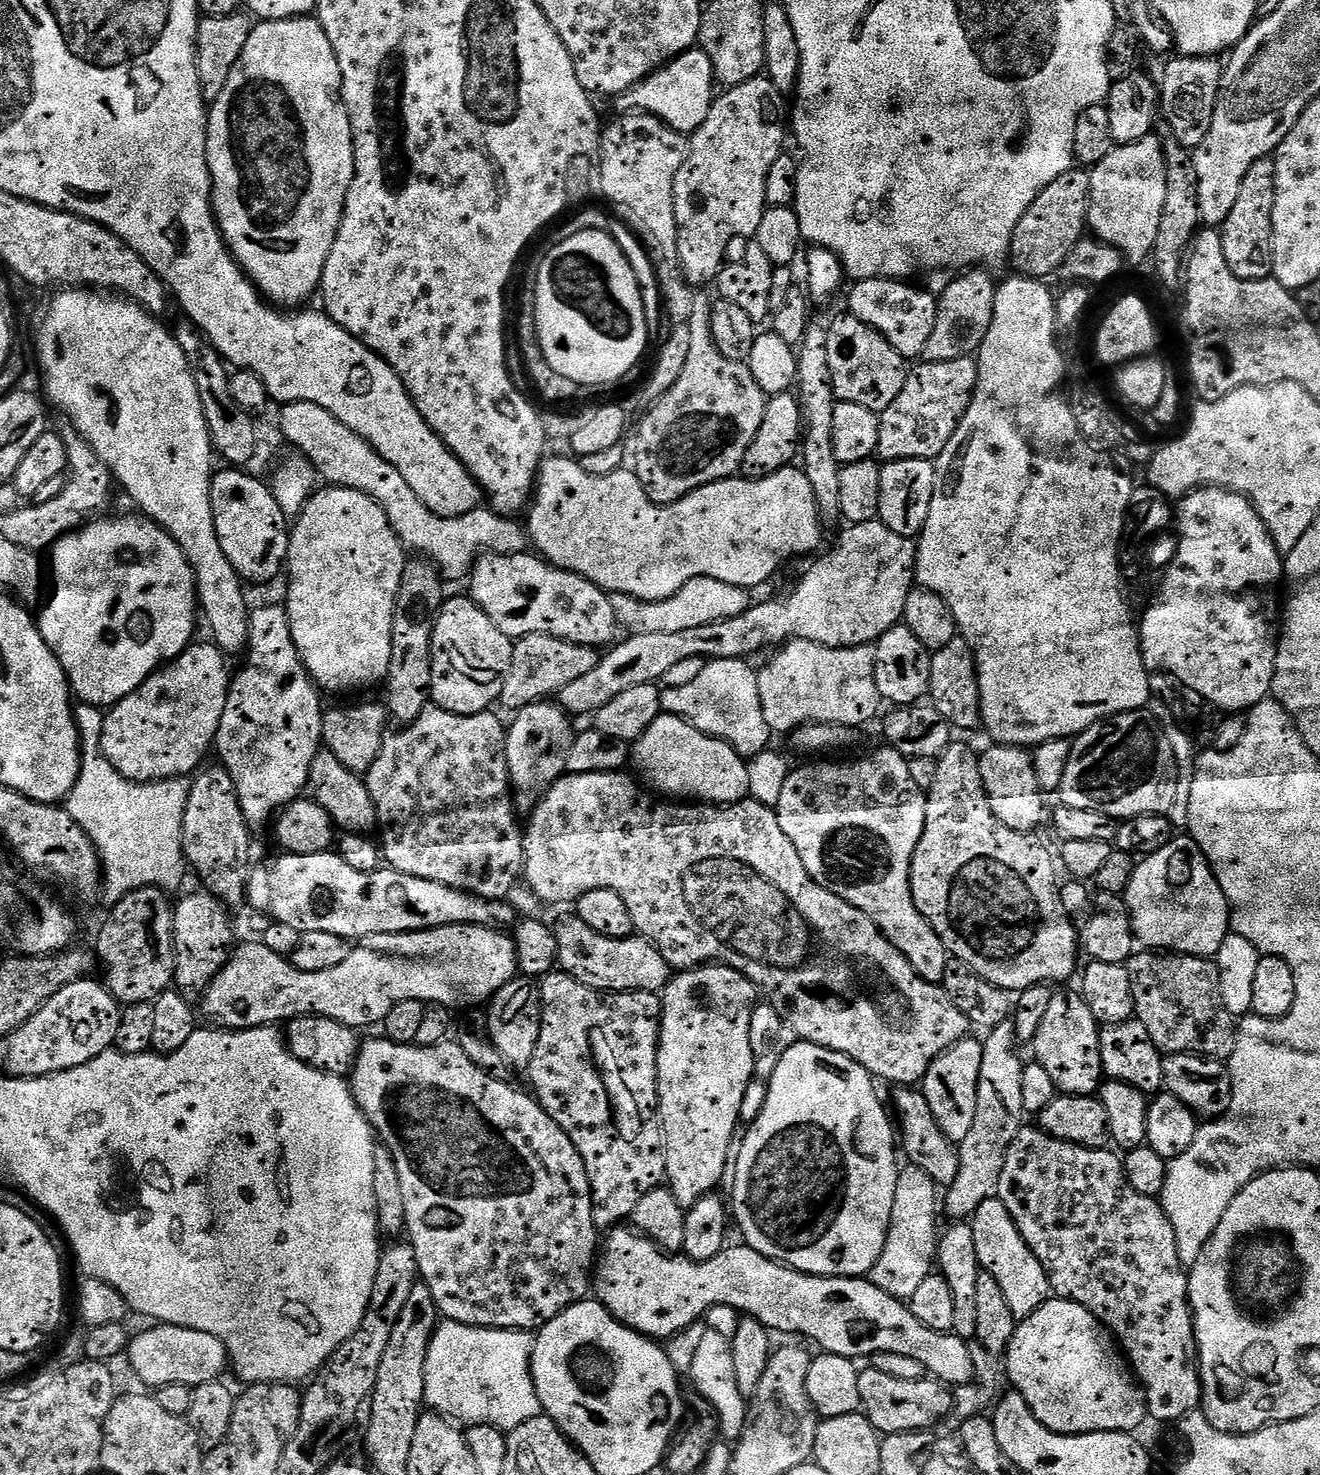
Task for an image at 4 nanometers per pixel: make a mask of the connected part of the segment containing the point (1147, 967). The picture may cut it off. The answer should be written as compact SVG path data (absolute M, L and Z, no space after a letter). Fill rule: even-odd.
M1140 950L1128 961L1130 990L1134 990L1135 1019L1146 1026L1146 1034L1162 1054L1194 1052L1197 1056L1227 1061L1236 1049L1237 1017L1222 1002L1222 978L1215 959L1207 956L1161 954L1156 950Z

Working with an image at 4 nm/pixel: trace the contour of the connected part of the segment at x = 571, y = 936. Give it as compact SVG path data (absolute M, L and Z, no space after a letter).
M568 914L560 925L555 925L554 931L558 942L556 959L559 967L578 982L596 988L600 992L655 992L660 994L667 988L669 980L674 975L674 969L665 962L660 951L639 934L633 934L624 940L606 938L598 934L598 930L590 930L590 926L586 926L586 922L579 920L575 914Z

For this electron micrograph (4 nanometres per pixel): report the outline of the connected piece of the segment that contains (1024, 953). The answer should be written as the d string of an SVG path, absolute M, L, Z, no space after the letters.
M953 742L936 760L936 765L938 766L938 775L934 777L934 786L926 789L928 797L926 826L916 851L916 857L912 859L912 897L914 898L914 906L920 911L922 918L926 918L926 922L930 922L930 926L934 926L938 938L942 938L942 942L948 947L949 953L966 966L973 968L977 974L982 978L986 978L994 986L1004 988L1007 992L1013 994L1019 994L1025 992L1027 988L1033 988L1039 984L1052 986L1055 985L1055 980L1070 979L1076 972L1076 959L1082 956L1082 940L1078 935L1077 925L1072 917L1068 915L1066 906L1060 897L1061 885L1056 884L1056 868L1058 872L1058 864L1053 853L1051 856L1048 853L1047 846L1040 844L1039 835L1010 830L1010 826L1002 826L1002 822L998 822L994 810L990 810L990 802L980 773L980 758L975 751L972 753L966 745Z

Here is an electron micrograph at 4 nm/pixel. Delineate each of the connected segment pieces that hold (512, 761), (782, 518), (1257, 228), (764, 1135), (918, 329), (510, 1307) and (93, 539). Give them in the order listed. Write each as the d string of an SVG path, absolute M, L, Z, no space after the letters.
M556 702L531 704L519 709L515 716L516 721L508 728L508 774L511 787L524 795L521 800L519 797L519 807L528 810L533 807L533 798L543 796L553 782L565 775L574 727L572 728L573 721L568 713Z
M549 455L540 466L534 503L526 512L528 538L531 547L549 564L594 582L609 594L621 592L646 602L658 602L678 594L686 582L699 576L756 590L791 556L811 557L824 536L814 486L796 466L756 478L760 480L719 480L683 496L676 504L662 505L649 498L635 471L595 476L582 470L579 459L565 456Z
M1269 158L1254 162L1250 174L1242 178L1242 191L1230 218L1226 218L1219 229L1222 238L1222 250L1226 253L1226 262L1230 270L1243 280L1266 280L1274 270L1274 198L1276 197L1276 162Z
M798 1042L794 1046L784 1048L779 1056L780 1061L772 1072L772 1080L767 1081L766 1106L762 1106L762 1114L758 1114L754 1123L747 1125L745 1132L748 1133L745 1134L744 1141L742 1141L742 1136L738 1151L734 1156L736 1177L732 1180L730 1212L734 1217L735 1227L736 1224L740 1227L740 1232L744 1235L743 1243L747 1247L758 1250L758 1254L776 1260L779 1264L786 1264L799 1272L808 1272L812 1276L867 1277L871 1273L874 1262L878 1262L882 1254L882 1246L886 1246L890 1214L894 1210L894 1190L898 1190L898 1174L900 1173L898 1163L896 1164L898 1132L894 1127L893 1117L886 1104L886 1109L884 1109L884 1104L880 1101L875 1086L872 1085L874 1083L872 1073L866 1071L861 1064L854 1062L846 1054L826 1050L817 1044Z
M870 278L869 280L857 280L847 289L847 311L858 322L866 322L898 354L902 354L905 360L916 362L921 359L926 350L926 342L930 342L930 333L934 331L934 322L938 318L937 297L931 296L924 288L915 288L915 283L906 280L883 280L882 278Z
M387 1038L379 1039L380 1040L365 1039L363 1043L361 1043L360 1054L356 1058L356 1066L352 1069L350 1077L350 1087L352 1089L352 1096L356 1099L356 1105L360 1107L362 1114L368 1119L368 1124L372 1127L373 1133L378 1137L379 1143L390 1150L390 1154L394 1158L394 1166L398 1166L398 1178L402 1181L402 1198L406 1198L406 1218L404 1219L406 1236L411 1243L414 1254L418 1258L420 1280L428 1287L430 1294L434 1294L437 1313L445 1320L453 1320L454 1322L465 1324L471 1328L536 1330L545 1324L549 1324L558 1314L565 1312L570 1305L580 1303L581 1300L589 1295L590 1289L594 1284L594 1265L598 1260L598 1240L596 1244L598 1229L592 1217L592 1187L590 1186L590 1178L586 1174L586 1166L582 1162L582 1158L578 1154L574 1142L570 1142L566 1130L562 1130L562 1126L558 1126L558 1122L554 1122L554 1118L550 1118L546 1114L546 1110L543 1106L529 1095L527 1091L525 1091L526 1093L515 1092L506 1081L500 1080L504 1078L497 1078L493 1073L483 1072L481 1068L474 1066L474 1062L470 1062L470 1058L466 1058L466 1054L461 1050L459 1043L445 1042L443 1044L435 1044L434 1046L421 1048L417 1043L395 1044L394 1041Z
M140 514L137 516L116 516L113 520L108 519L97 518L85 524L83 528L68 533L57 544L52 545L50 549L50 555L52 555L52 597L49 598L48 605L41 610L40 616L38 612L42 638L48 643L50 650L56 653L62 670L68 675L68 687L72 689L73 697L81 705L101 710L111 709L112 705L122 702L122 698L134 694L134 690L138 690L138 686L145 684L165 664L177 660L193 643L192 635L196 632L196 616L198 620L196 569L192 567L192 563L188 561L176 539L165 528L160 527L155 520L147 519Z

